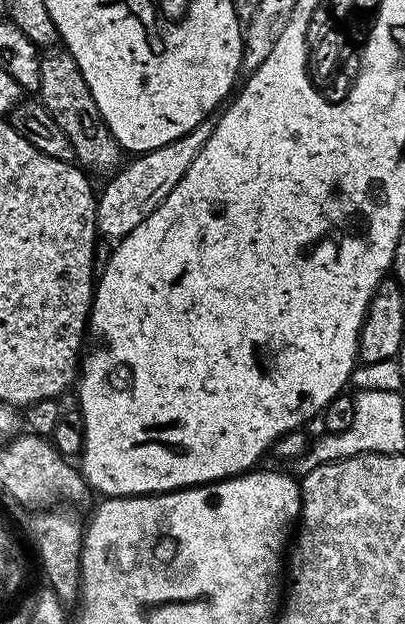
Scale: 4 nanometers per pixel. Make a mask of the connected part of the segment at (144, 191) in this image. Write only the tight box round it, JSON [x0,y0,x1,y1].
[95,117,215,240]

